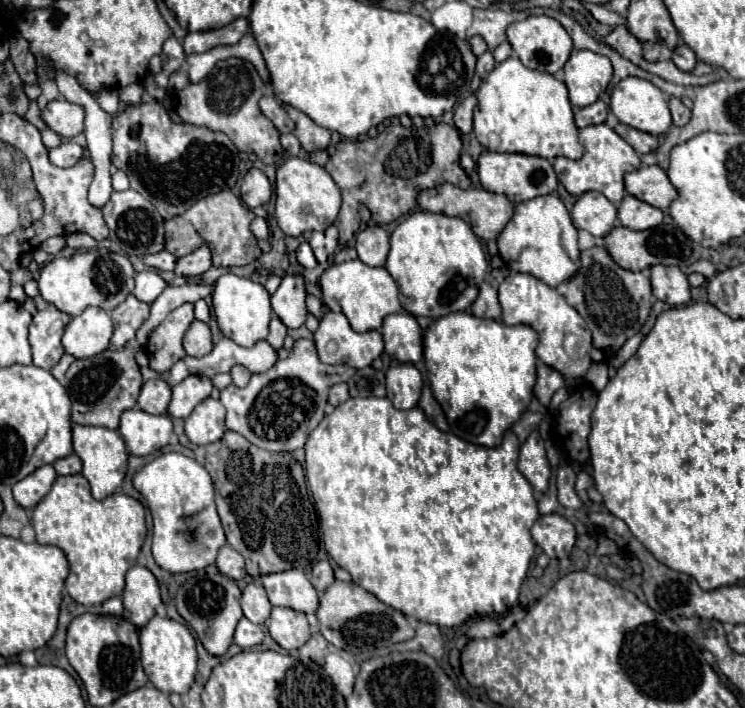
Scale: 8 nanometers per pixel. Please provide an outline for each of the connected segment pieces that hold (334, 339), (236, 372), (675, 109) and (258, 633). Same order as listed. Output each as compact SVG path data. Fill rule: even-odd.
M327 312L315 332L315 346L319 352L319 360L325 364L347 364L353 368L365 368L365 366L371 366L373 360L383 354L385 344L383 344L383 336L379 330L359 334L349 326L349 322L343 314Z
M237 364L237 366L231 368L231 376L233 376L233 384L239 386L239 388L243 388L243 386L247 386L247 382L251 378L251 372L245 366Z
M669 98L669 108L671 108L671 114L673 114L675 126L685 126L691 120L691 110L679 98Z
M241 618L235 630L235 644L241 648L251 648L263 642L263 626L257 626L253 622L249 622L247 618Z

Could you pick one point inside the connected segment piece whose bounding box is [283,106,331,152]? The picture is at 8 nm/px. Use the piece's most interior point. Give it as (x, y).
(312, 137)

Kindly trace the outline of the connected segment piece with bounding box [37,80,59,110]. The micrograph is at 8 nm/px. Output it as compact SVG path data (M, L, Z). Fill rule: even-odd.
M45 80L45 82L41 84L41 88L43 88L43 92L41 92L41 96L37 98L37 104L39 104L39 108L43 110L45 104L49 104L51 100L57 100L57 98L59 98L59 90L57 90L57 86L55 86L53 80Z

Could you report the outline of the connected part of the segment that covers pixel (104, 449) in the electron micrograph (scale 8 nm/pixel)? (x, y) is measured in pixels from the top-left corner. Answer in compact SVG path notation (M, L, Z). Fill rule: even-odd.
M73 426L73 448L75 454L83 462L83 476L91 484L91 494L95 500L103 500L113 494L125 478L127 472L127 448L117 430L109 430L103 426Z

